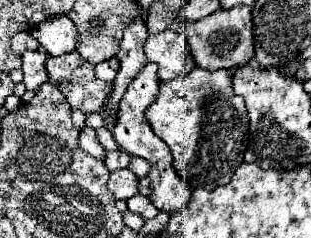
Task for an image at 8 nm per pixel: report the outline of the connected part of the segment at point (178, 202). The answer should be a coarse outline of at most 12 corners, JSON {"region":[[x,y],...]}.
{"region":[[147,62],[119,102],[113,136],[151,164],[151,202],[169,214],[191,190],[143,112],[159,92]]}

